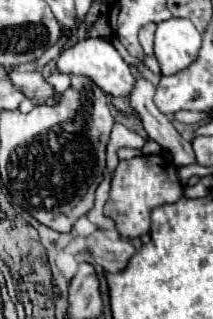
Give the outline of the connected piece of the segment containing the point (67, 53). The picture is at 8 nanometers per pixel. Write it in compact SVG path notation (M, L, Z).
M88 38L88 40L76 42L74 46L62 50L62 54L58 56L56 66L58 66L58 70L62 74L82 74L82 76L88 76L90 80L94 80L110 96L126 98L126 96L130 96L130 92L136 86L136 78L134 78L130 66L120 58L116 48L110 42L106 42L106 40Z

